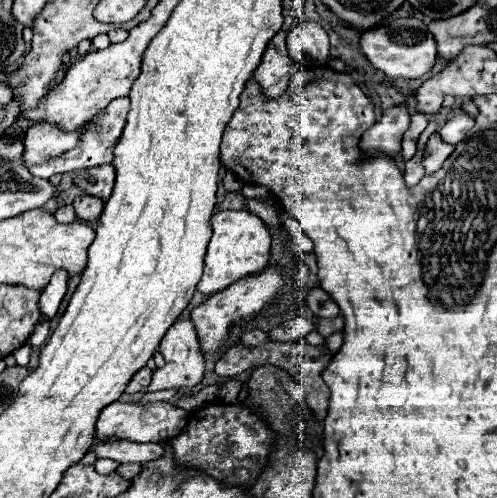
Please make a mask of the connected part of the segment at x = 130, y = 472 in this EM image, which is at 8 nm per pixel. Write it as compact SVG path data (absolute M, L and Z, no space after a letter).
M121 464L121 466L117 468L117 472L119 472L121 476L125 476L127 480L131 480L131 478L135 478L137 474L143 472L143 464Z

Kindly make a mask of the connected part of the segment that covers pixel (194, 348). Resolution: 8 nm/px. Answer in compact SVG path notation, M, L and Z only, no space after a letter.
M177 320L169 332L163 336L159 352L165 358L165 366L155 370L153 380L149 384L149 390L163 390L163 388L193 388L201 382L203 372L205 372L205 358L203 352L199 348L199 340L197 340L197 332L195 326L189 320Z

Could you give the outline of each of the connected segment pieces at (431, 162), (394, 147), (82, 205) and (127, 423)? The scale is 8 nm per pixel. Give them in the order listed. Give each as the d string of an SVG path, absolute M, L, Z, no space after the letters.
M433 134L425 146L425 156L423 156L423 166L427 174L433 174L441 168L441 164L447 160L447 156L453 152L451 144L445 144L439 134Z
M405 104L387 108L381 120L363 134L363 140L361 140L363 152L369 156L373 152L385 152L385 154L399 152L403 134L407 132L409 124L411 124L411 116Z
M83 194L83 196L77 196L73 206L75 206L75 212L77 212L77 218L83 220L83 222L95 222L99 218L99 214L103 212L103 200L97 198L97 196L89 196L89 194Z
M113 402L105 406L97 420L97 440L131 440L131 442L159 442L167 444L185 428L187 424L187 412L183 408L177 408L169 402Z

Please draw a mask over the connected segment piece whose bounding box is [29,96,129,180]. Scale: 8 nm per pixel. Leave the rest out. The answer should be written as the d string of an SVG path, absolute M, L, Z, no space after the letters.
M119 97L113 100L99 116L95 116L93 120L89 120L87 124L83 124L83 134L79 138L79 144L73 150L67 150L61 156L55 156L53 160L41 164L41 166L33 166L29 172L37 178L45 178L49 180L53 174L65 174L71 170L79 170L79 168L95 168L101 164L111 164L113 162L113 148L121 138L121 132L125 128L127 122L127 112L129 112L129 97Z

